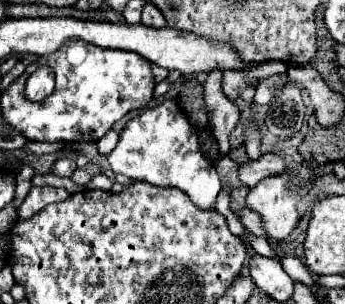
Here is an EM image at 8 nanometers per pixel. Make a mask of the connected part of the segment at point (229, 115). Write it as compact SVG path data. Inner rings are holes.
M212 71L208 73L208 81L204 85L204 95L206 95L206 105L208 105L208 121L210 129L214 133L216 145L218 145L218 157L226 157L230 151L228 135L234 131L240 119L240 109L232 105L224 95L222 95L222 85L220 85L222 73Z

